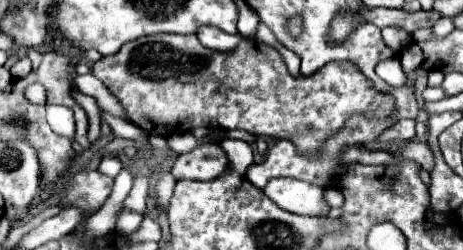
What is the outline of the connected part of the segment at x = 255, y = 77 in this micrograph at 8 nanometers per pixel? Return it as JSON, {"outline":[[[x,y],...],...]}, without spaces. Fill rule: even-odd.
{"outline":[[[152,34],[152,36],[142,36],[138,40],[132,40],[132,42],[126,42],[120,52],[116,54],[110,54],[110,56],[104,56],[100,58],[94,66],[92,66],[92,72],[94,76],[122,102],[124,110],[126,110],[126,116],[130,122],[134,122],[136,126],[140,126],[142,130],[146,130],[148,134],[156,134],[156,136],[172,136],[172,134],[182,134],[186,130],[190,130],[192,126],[206,126],[206,128],[216,128],[216,130],[232,130],[232,128],[238,128],[238,130],[246,130],[250,134],[256,134],[256,136],[268,136],[268,138],[284,138],[284,140],[290,140],[298,154],[306,156],[306,158],[318,158],[318,154],[322,152],[322,148],[326,146],[326,142],[336,136],[344,126],[346,122],[352,118],[352,116],[366,116],[370,120],[386,120],[390,116],[394,116],[398,112],[398,106],[396,106],[396,100],[394,96],[390,94],[384,94],[384,92],[378,92],[376,86],[356,68],[354,62],[328,62],[326,66],[322,66],[316,74],[304,78],[304,76],[290,76],[290,72],[286,70],[286,64],[280,56],[278,50],[274,50],[272,46],[260,42],[260,52],[258,52],[258,38],[256,36],[244,36],[240,40],[240,44],[230,50],[230,52],[218,52],[218,50],[208,50],[206,46],[202,46],[196,38],[196,34]]]}

